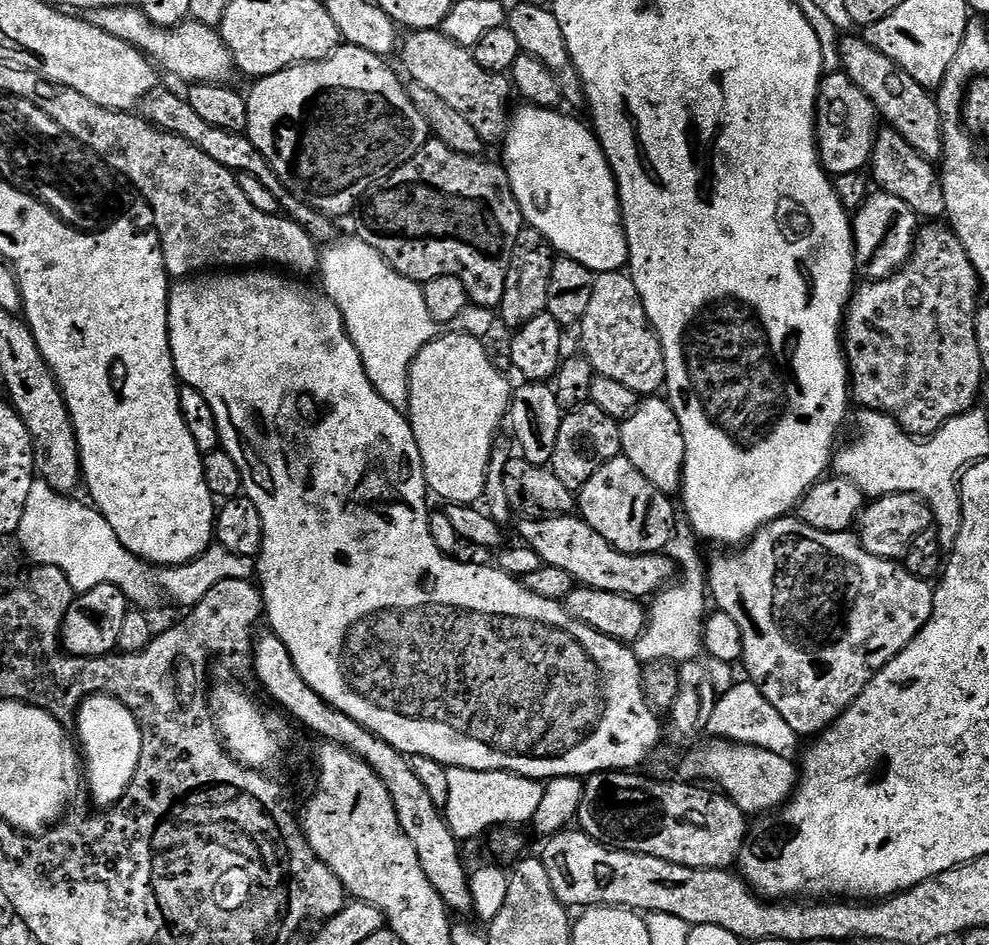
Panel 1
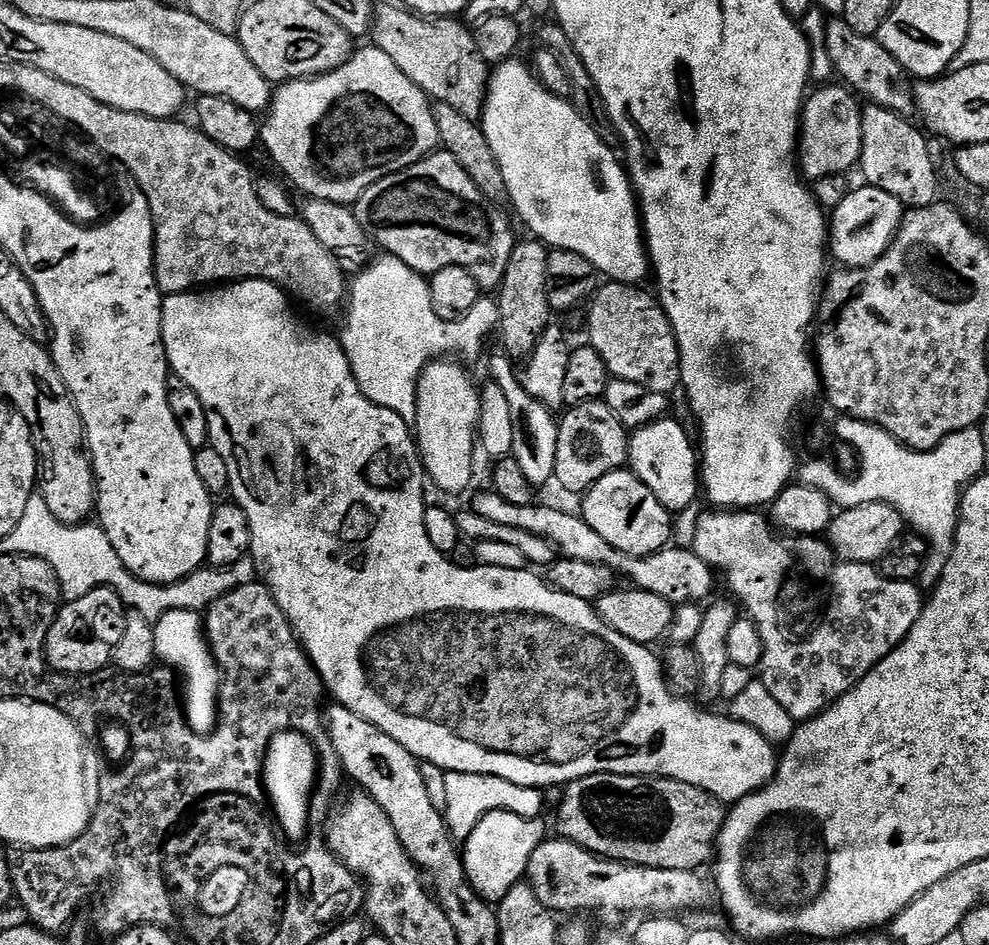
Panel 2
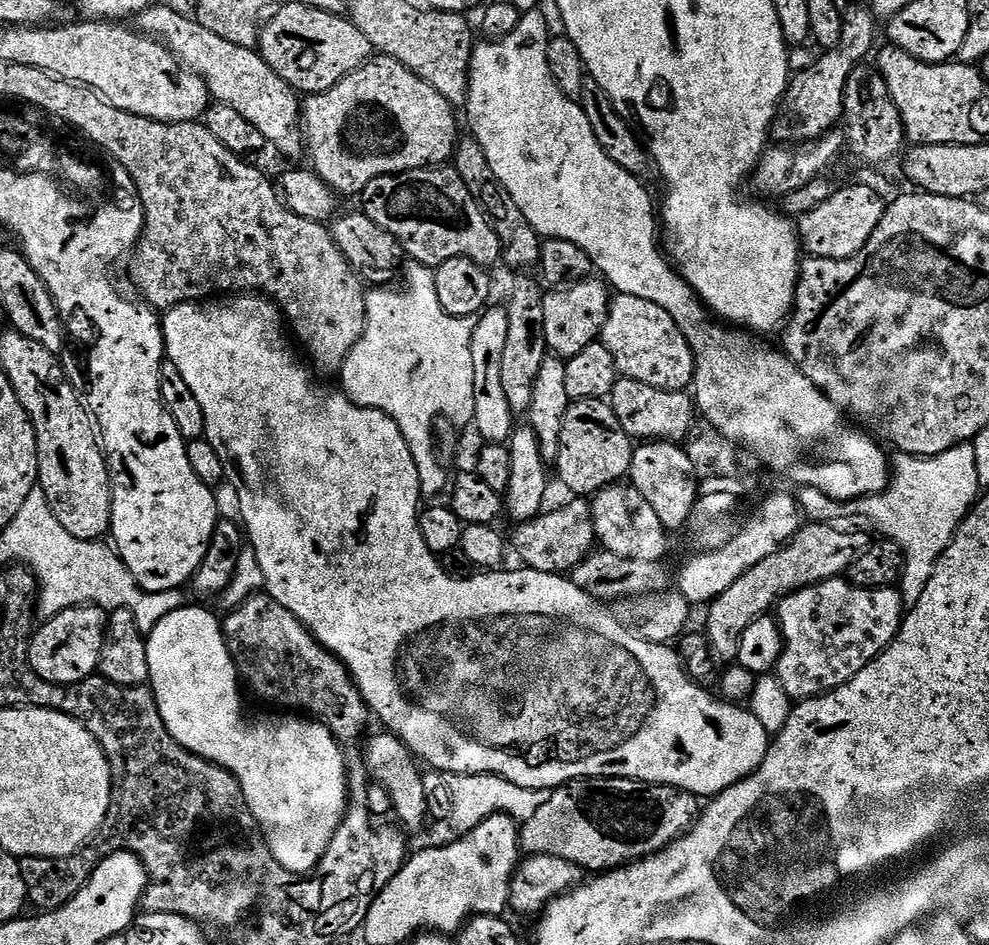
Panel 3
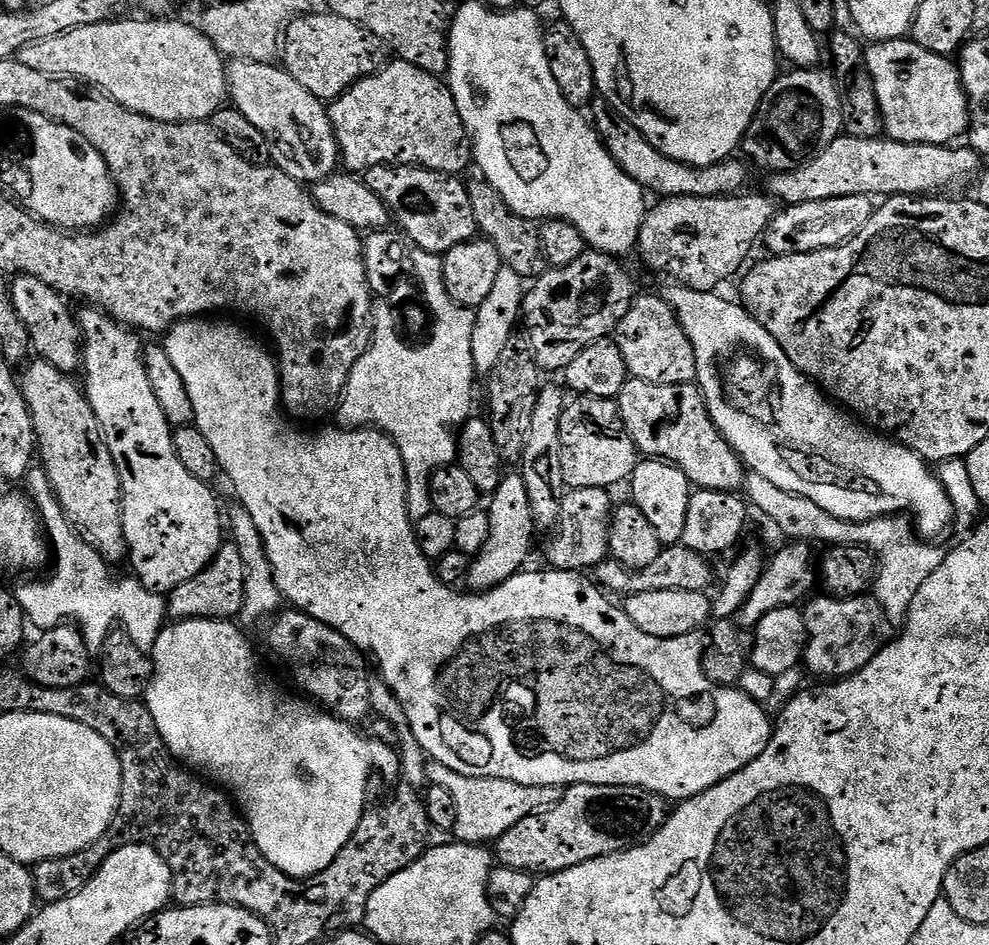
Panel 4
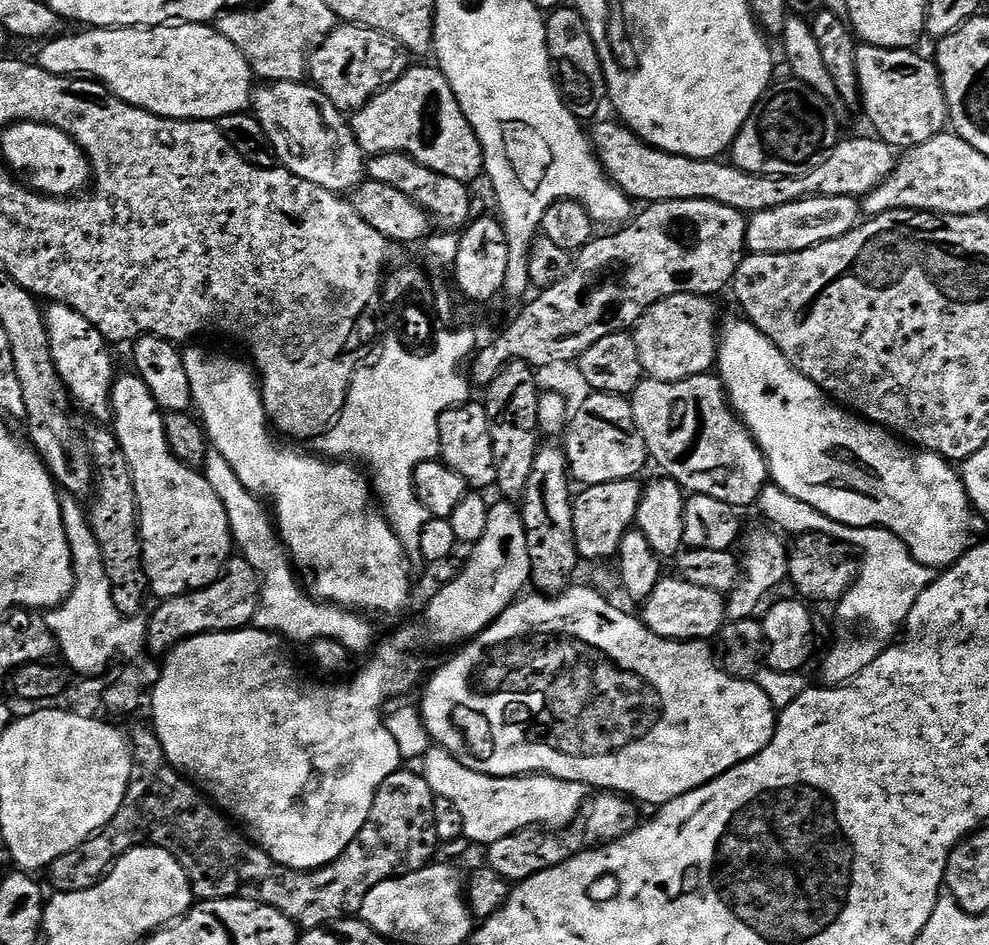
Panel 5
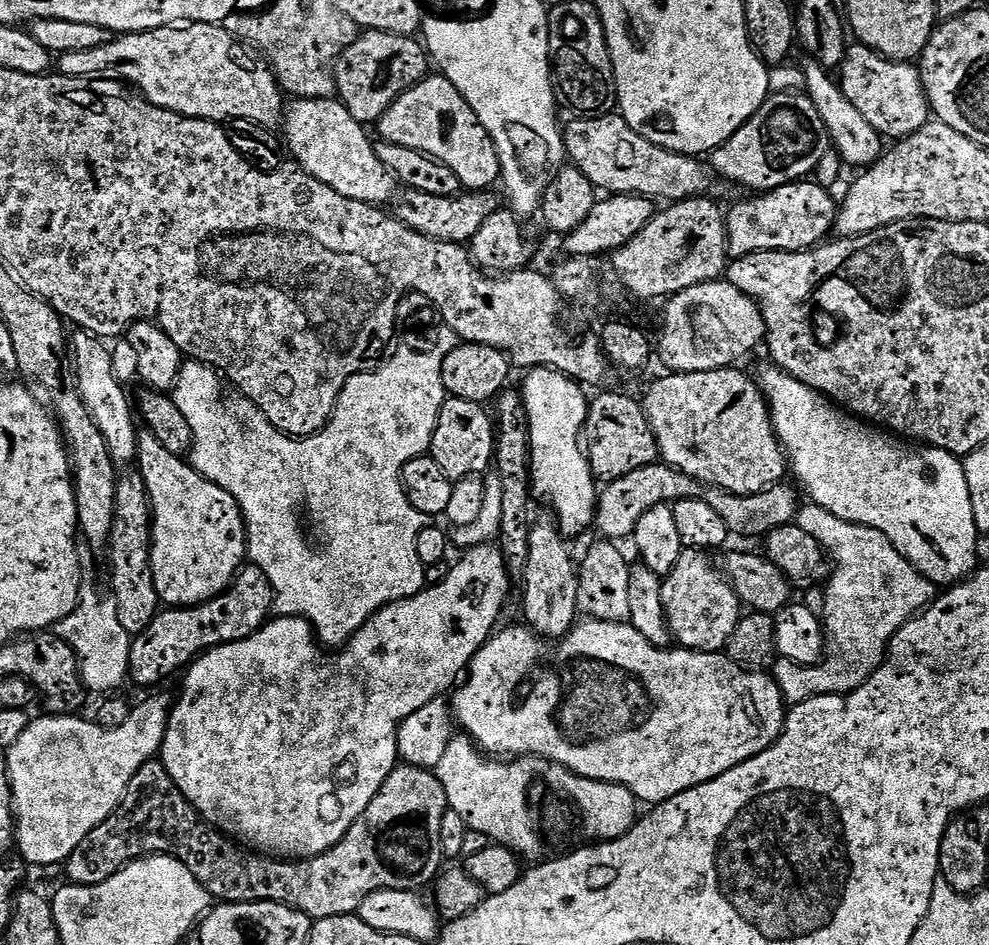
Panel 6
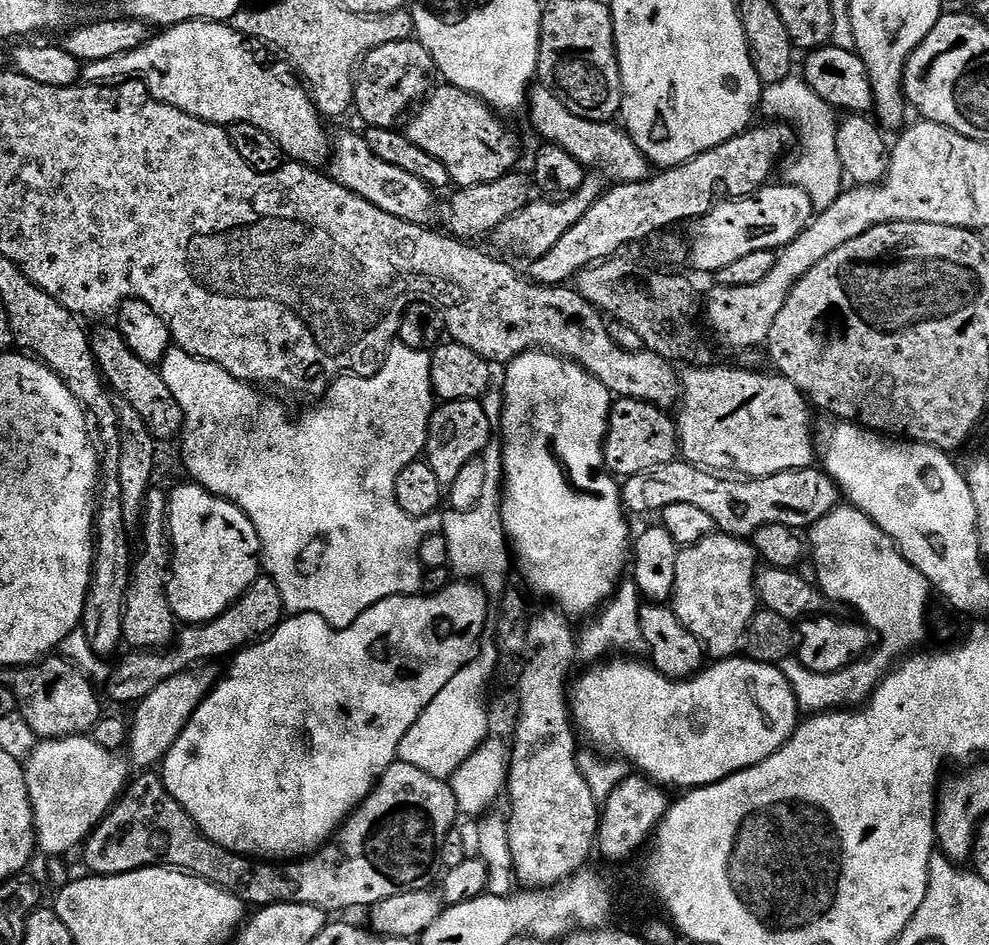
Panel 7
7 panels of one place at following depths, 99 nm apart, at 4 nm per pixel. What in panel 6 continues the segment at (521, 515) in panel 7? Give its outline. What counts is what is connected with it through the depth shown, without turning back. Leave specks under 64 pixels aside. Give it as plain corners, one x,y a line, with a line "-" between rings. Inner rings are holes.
533,368
525,376
522,395
530,434
530,492
533,497
541,496
556,511
555,523
565,537
571,538
591,529
596,518
598,481
582,447
590,400
584,397
585,389
577,381
553,368

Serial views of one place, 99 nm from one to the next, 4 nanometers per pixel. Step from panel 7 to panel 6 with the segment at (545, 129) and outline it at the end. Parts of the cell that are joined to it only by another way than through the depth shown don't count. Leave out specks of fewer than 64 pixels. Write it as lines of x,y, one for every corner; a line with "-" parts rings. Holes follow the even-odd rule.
619,114
572,118
563,125
564,146
569,161
586,178
590,178
592,187
604,194
617,196
644,196
659,202
675,202
704,198
709,195
714,181
711,167
703,159
683,156
654,146
638,130
634,130

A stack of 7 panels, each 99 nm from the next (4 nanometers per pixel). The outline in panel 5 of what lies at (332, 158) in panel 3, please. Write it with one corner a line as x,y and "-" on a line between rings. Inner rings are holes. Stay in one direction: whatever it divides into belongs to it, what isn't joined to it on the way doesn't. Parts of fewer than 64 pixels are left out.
409,67
402,78
398,78
398,82
377,92
371,100
357,108
350,120
352,133
369,157
381,156
384,152
403,152
422,166
438,174
446,174
446,178
465,182
473,182
479,176
481,179
484,172
484,148
478,142
466,114
462,114
462,106
458,106
458,98
452,93
450,82
440,73
439,67
431,67

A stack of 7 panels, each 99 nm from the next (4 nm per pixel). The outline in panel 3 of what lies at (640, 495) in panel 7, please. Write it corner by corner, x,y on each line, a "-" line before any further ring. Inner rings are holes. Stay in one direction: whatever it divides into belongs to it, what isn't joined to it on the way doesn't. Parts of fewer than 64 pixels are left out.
572,498
569,504
564,504
553,512
547,512
535,516
532,520
519,521
512,532
512,540
510,536
511,547
512,544
516,547
516,552
520,555
519,563
525,568
533,568
535,572
546,574
571,574
584,559
592,555
598,544
592,521
591,503
584,498

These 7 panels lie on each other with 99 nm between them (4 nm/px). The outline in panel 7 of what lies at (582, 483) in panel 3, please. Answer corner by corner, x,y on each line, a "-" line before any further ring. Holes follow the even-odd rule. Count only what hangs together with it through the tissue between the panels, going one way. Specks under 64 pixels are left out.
617,399
608,415
608,432
604,435
604,467
617,478
627,478
654,470
654,466
666,466
670,461
680,456
680,435
676,433
676,421
663,408
647,404
641,400

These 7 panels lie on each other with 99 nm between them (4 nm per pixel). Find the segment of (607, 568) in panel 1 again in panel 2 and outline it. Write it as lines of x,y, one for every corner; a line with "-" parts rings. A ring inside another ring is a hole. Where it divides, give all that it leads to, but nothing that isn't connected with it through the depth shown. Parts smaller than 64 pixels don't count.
495,490
480,492
476,501
470,504
471,511
477,512
482,518
488,518
490,522
499,522
501,526
515,526
517,530
533,532
535,536
543,536
552,543
552,547
563,559
577,560
578,562
590,562
598,566
606,566
616,573
617,577
628,579
627,583
634,588
641,588
644,592
658,594
658,598
666,598
674,606
682,604
699,605
700,600
707,601
708,595
715,586
717,577
713,569
709,568
698,554
679,546
669,546
660,552
649,556
631,556
622,554
620,550
614,550
606,538
599,536
591,528
583,515
572,512
563,512
560,508
543,508
539,502
526,506
514,506
514,502
506,502

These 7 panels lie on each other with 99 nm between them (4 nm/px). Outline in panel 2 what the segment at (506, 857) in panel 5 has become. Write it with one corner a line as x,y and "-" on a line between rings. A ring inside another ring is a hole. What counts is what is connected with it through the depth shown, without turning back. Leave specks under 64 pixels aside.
590,774
563,789
556,828
563,839
600,856
643,868
696,872
713,859
725,805
706,790
665,776

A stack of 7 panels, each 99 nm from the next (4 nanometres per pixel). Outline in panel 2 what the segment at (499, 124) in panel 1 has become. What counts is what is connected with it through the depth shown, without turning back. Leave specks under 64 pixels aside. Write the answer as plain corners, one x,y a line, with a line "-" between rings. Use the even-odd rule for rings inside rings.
400,2
377,3
372,14
370,40
435,103
454,106
458,114
476,118
484,111
490,66
482,54
478,54
478,46
472,37
473,29
467,23
460,22
456,18
422,16

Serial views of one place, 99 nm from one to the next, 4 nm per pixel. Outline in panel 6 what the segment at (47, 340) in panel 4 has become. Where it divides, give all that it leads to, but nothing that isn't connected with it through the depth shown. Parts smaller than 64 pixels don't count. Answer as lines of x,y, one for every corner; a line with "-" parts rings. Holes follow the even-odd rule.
77,331
71,337
72,359
76,369
76,385
82,394
82,402
90,410
90,416
102,430
102,438
106,438
106,446
110,450
110,458
117,469
124,470
136,464
140,432
138,416
134,411
134,404
128,401
128,392
120,385
116,377
116,364
112,361
112,352
107,348
105,341
90,332
-
77,335
77,336
76,336
-
128,464
128,465
127,465

